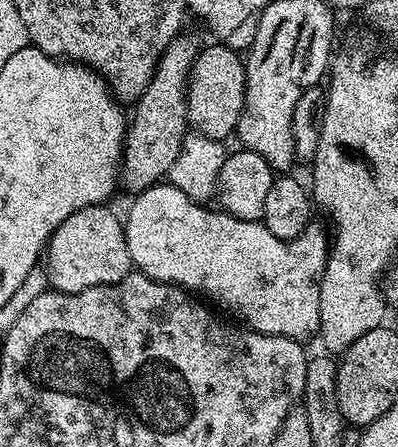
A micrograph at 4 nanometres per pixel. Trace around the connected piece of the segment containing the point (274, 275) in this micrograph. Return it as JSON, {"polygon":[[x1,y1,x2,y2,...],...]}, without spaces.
{"polygon":[[170,184,150,186,147,190,138,191,132,198,135,199,125,213,124,232,132,267,138,273,158,282,182,286,192,295,202,296,208,303,216,302,221,309,236,314,244,327,259,334,296,340,307,340,310,334,311,337,318,335,321,316,319,279,327,263,328,231,312,224,301,232,301,236,286,242,273,236,273,232,263,227,262,221,241,220,222,208,210,210,210,205,192,202,185,192]]}

